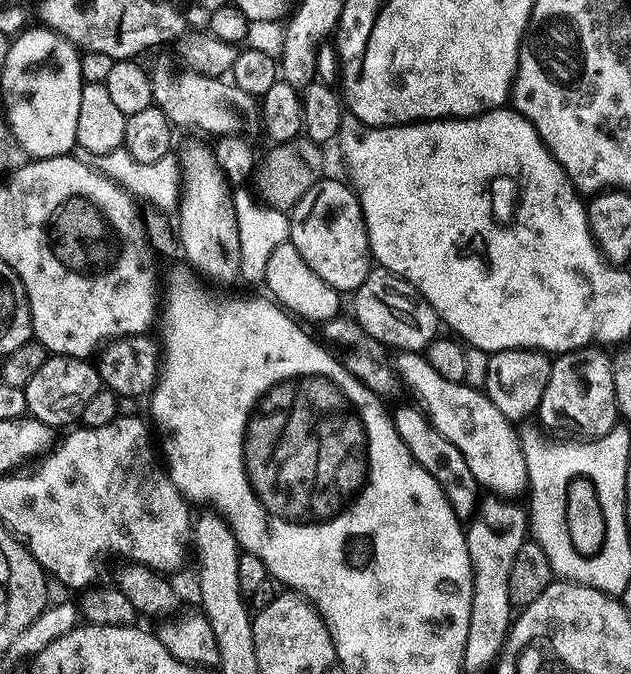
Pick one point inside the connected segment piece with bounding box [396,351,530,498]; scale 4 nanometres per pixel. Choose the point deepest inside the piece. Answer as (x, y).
(466, 417)

